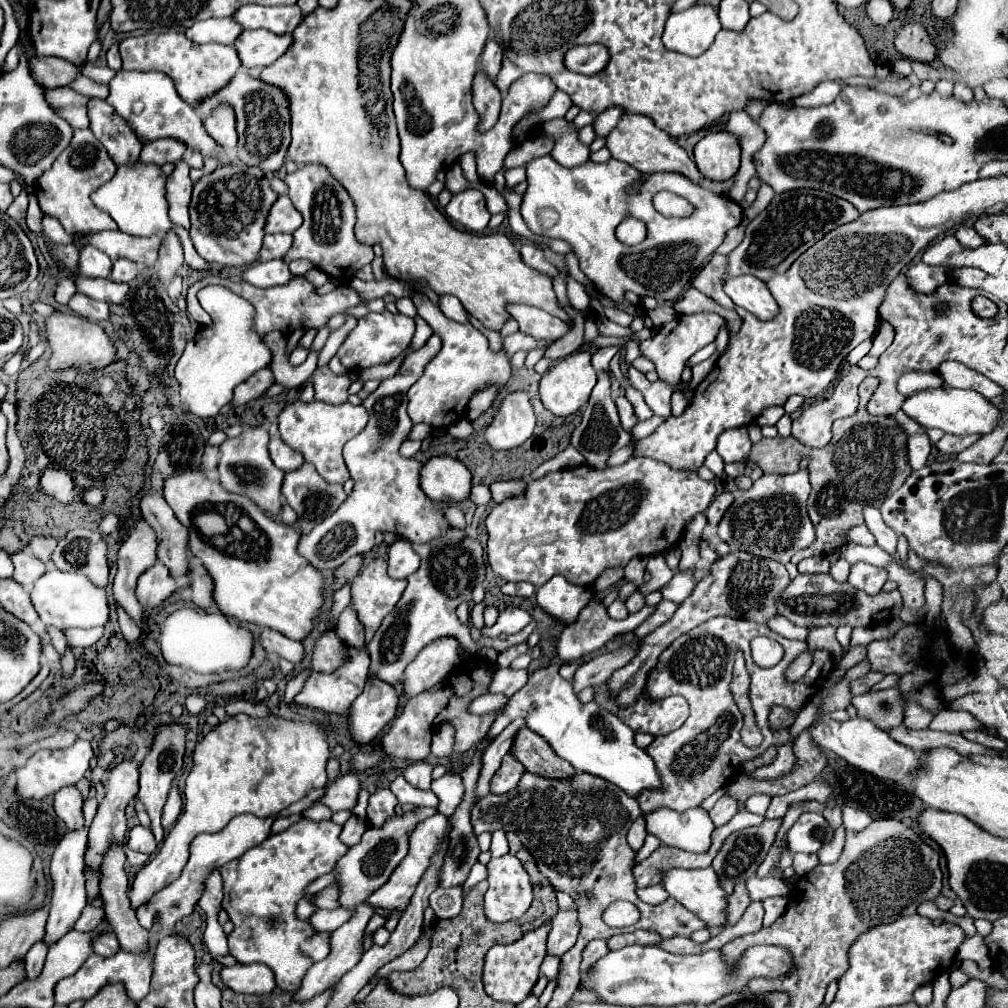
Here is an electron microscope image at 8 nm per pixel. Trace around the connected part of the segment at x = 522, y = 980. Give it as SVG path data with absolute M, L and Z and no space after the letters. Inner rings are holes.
M551 920L542 925L540 929L534 929L526 933L522 939L510 945L494 945L486 953L486 963L484 963L484 991L496 999L496 1001L512 1001L520 1003L524 1001L530 993L534 983L540 977L540 963L546 957L544 943L546 943L546 933L550 931Z

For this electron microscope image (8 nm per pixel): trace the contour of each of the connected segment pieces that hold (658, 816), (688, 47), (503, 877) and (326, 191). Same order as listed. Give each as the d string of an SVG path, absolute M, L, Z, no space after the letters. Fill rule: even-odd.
M702 807L674 813L670 809L656 809L646 815L648 833L656 835L662 843L692 853L706 853L710 849L710 835L714 823Z
M692 5L668 17L662 41L670 51L698 57L714 43L720 29L722 27L712 5Z
M506 853L490 859L488 891L484 893L484 913L490 921L520 919L532 903L532 883L518 857Z
M308 163L298 167L294 173L286 175L286 183L290 189L290 199L294 207L302 213L304 223L298 231L294 231L294 243L290 253L284 257L286 263L292 259L310 259L318 269L328 273L330 277L338 279L340 283L348 283L350 275L340 275L340 271L362 269L374 259L374 251L370 245L360 243L354 237L354 223L356 223L356 205L348 191L334 179L328 167L320 163Z

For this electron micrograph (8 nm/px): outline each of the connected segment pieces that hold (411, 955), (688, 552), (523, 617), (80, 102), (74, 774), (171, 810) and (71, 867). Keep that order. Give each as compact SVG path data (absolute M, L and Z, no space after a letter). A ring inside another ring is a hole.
M421 933L417 942L404 954L382 966L374 977L387 977L393 971L412 971L426 958L431 942Z
M702 513L694 515L692 521L684 527L682 531L682 537L678 541L680 549L682 549L682 559L680 559L680 567L678 571L682 569L690 569L690 567L696 567L700 555L698 555L698 545L700 545L700 537L702 537L702 529L706 525L706 517Z
M506 607L504 611L500 611L496 625L490 627L490 629L482 629L482 635L486 635L486 637L498 637L500 633L512 635L512 633L522 631L530 621L534 621L534 619L524 609Z
M66 87L66 89L46 89L46 99L56 109L56 113L60 113L62 117L70 121L74 129L90 127L90 119L88 119L88 101L90 99L88 97Z
M80 739L76 741L72 747L68 749L56 749L56 751L50 751L50 749L40 749L36 751L20 769L14 771L16 775L16 793L22 801L26 799L34 799L34 801L42 801L50 795L54 795L56 791L60 791L62 787L68 787L68 785L76 785L86 769L88 769L88 763L90 759L94 757L94 751L90 747L88 741Z
M174 781L172 789L170 789L170 793L168 793L168 801L166 801L166 805L164 805L162 825L164 825L164 827L174 825L174 821L176 821L178 815L180 815L180 811L182 811L182 797L180 797L180 793L178 793L178 781Z
M96 797L86 799L84 801L84 819L86 819L86 829L80 831L68 831L64 835L64 839L58 843L54 855L52 855L52 865L50 865L50 873L54 879L54 891L52 891L52 901L50 901L50 911L48 911L48 921L46 921L46 935L44 935L44 943L52 945L56 943L64 933L68 933L70 929L74 929L74 923L78 921L82 909L86 907L86 879L82 873L84 867L84 849L86 849L86 841L88 841L88 825L94 819L98 808L98 800Z

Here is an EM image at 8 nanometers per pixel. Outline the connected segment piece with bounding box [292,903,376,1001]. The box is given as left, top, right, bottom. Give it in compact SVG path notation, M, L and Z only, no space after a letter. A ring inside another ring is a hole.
M368 903L356 905L354 915L352 915L342 927L338 927L338 929L332 933L334 953L330 953L330 957L328 957L326 961L314 963L314 965L306 971L306 975L304 975L304 979L302 979L302 987L300 987L300 989L294 993L294 997L292 997L294 1001L310 1001L312 997L324 993L324 991L330 989L334 983L338 983L338 979L340 979L346 971L350 971L350 969L360 961L360 957L362 957L362 953L364 953L364 947L362 947L364 929L366 929L370 917L374 915L374 911L376 911L376 909L374 909L372 905L368 905Z

